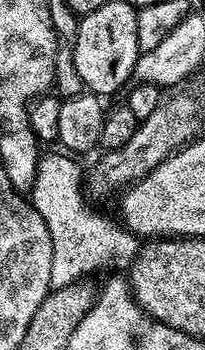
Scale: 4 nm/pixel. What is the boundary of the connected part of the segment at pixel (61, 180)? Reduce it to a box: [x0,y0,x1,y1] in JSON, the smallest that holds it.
[29,152,142,289]

